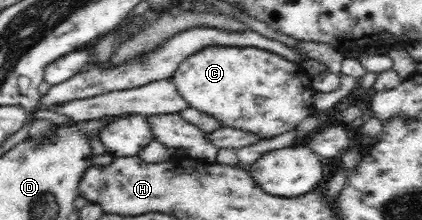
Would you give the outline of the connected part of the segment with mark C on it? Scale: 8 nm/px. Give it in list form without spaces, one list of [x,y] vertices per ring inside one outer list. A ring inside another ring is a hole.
[[[232,45],[206,47],[202,50],[198,50],[198,52],[194,52],[194,54],[190,54],[190,56],[187,56],[182,60],[182,62],[180,62],[180,66],[175,70],[172,77],[173,83],[176,85],[178,92],[184,97],[185,102],[187,102],[190,107],[195,108],[200,112],[205,112],[205,114],[213,116],[216,120],[221,120],[226,127],[236,128],[246,132],[253,132],[253,134],[257,134],[262,138],[271,138],[272,136],[278,136],[280,134],[284,134],[284,132],[295,129],[296,126],[298,126],[305,118],[308,118],[308,116],[310,116],[314,111],[313,95],[315,91],[311,84],[311,77],[308,73],[304,71],[299,63],[292,62],[279,54],[262,48],[248,47],[247,45],[240,47]]]

